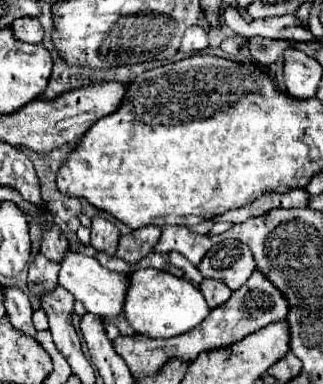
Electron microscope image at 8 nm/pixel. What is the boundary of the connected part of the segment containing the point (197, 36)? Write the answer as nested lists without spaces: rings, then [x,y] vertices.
[[[193,25],[191,29],[187,29],[187,33],[185,33],[183,41],[181,41],[179,51],[187,51],[187,53],[191,53],[191,51],[199,51],[199,49],[205,49],[205,47],[209,47],[207,31],[203,31],[201,27]]]

